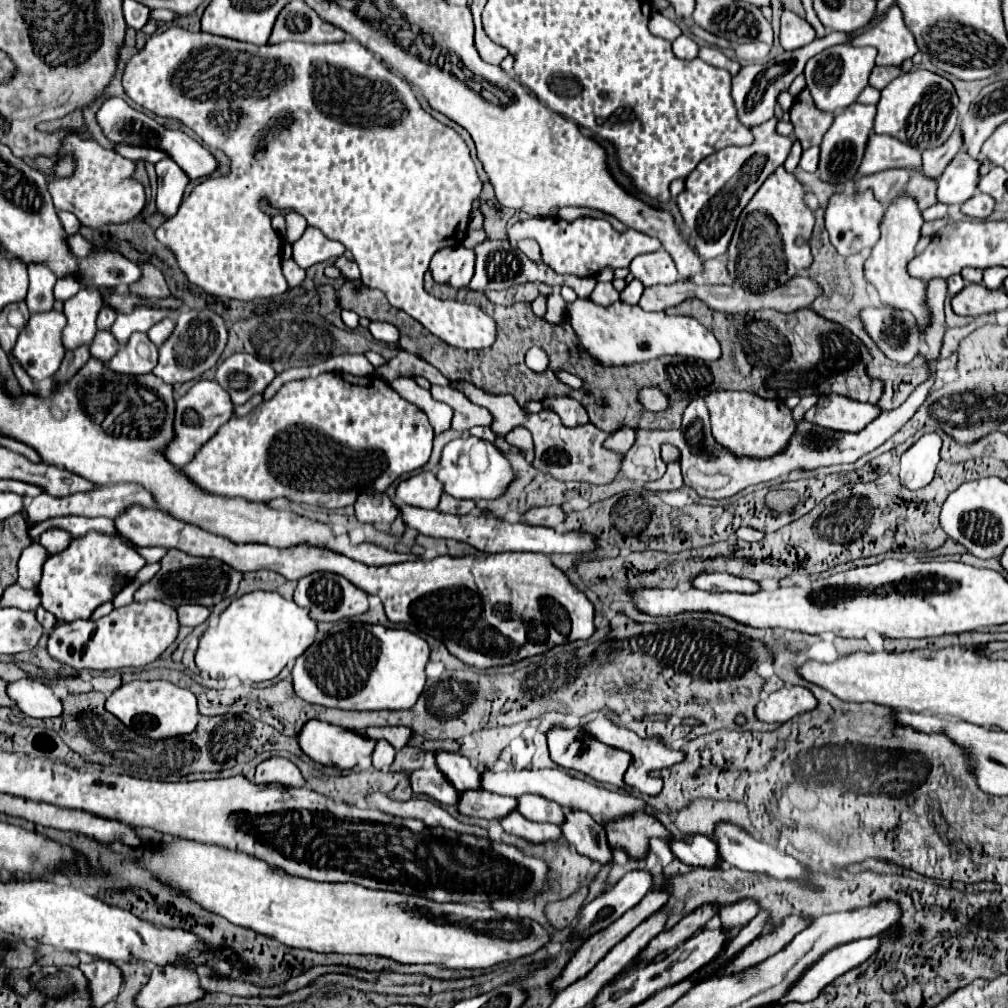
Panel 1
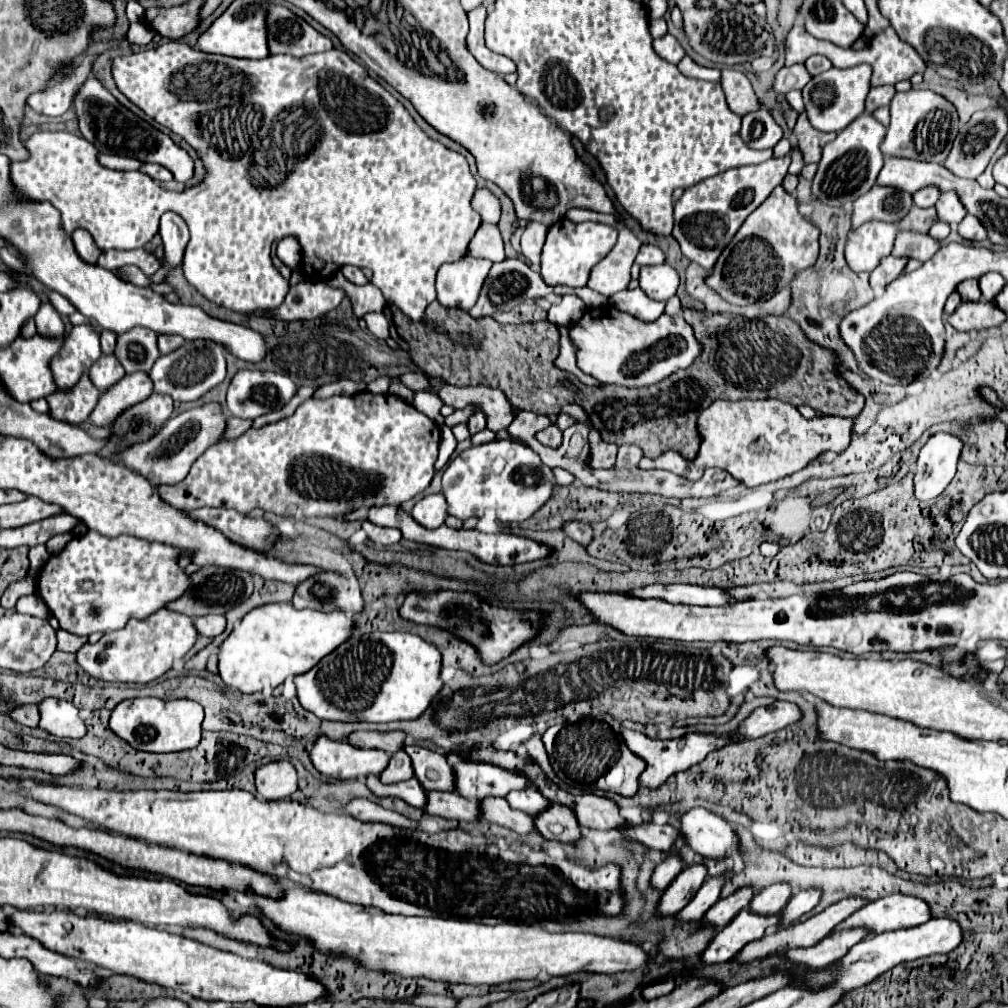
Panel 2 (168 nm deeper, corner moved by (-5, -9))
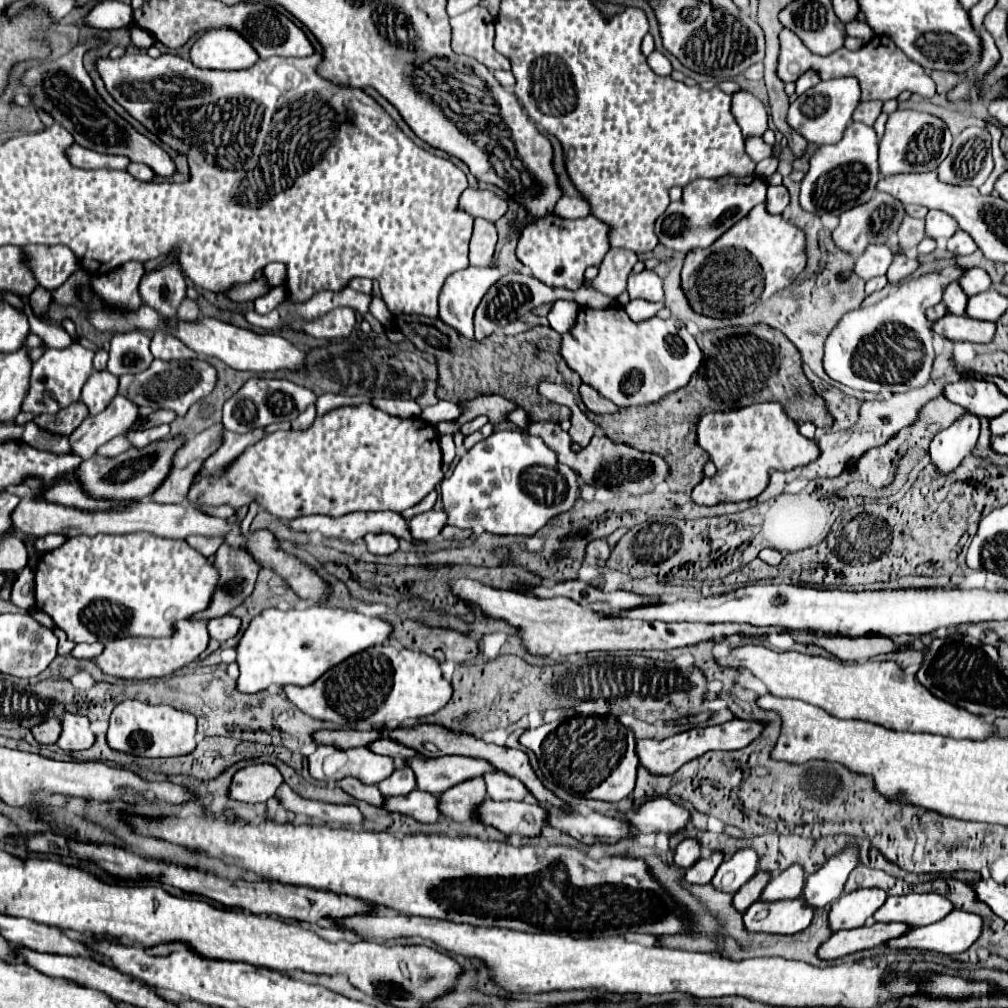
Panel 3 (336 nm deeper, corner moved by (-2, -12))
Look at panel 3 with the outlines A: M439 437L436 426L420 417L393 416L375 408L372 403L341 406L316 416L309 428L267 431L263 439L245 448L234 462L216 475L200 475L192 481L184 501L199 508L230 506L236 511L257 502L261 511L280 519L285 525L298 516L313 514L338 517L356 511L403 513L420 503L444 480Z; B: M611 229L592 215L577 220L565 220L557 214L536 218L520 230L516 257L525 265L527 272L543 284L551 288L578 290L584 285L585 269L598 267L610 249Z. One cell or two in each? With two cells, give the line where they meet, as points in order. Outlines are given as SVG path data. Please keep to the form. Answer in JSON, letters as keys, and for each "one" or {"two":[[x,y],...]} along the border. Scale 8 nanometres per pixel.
{"A":"one","B":"one"}

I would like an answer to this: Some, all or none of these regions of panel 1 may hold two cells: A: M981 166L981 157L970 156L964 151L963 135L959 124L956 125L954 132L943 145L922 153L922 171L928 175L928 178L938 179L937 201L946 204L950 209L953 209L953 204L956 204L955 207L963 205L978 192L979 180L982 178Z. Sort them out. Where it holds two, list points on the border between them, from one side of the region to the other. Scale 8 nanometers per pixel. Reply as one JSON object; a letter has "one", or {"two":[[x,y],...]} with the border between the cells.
{"A":{"two":[[963,149],[948,162],[940,173],[939,178]]}}

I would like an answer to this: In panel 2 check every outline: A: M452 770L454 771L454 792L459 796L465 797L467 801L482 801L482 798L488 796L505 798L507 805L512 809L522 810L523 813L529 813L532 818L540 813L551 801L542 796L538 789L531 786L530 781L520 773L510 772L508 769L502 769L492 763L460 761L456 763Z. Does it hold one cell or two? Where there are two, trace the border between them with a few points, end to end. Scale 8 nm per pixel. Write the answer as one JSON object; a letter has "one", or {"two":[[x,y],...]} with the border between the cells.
{"A":{"two":[[530,786],[512,790],[505,798]]}}

